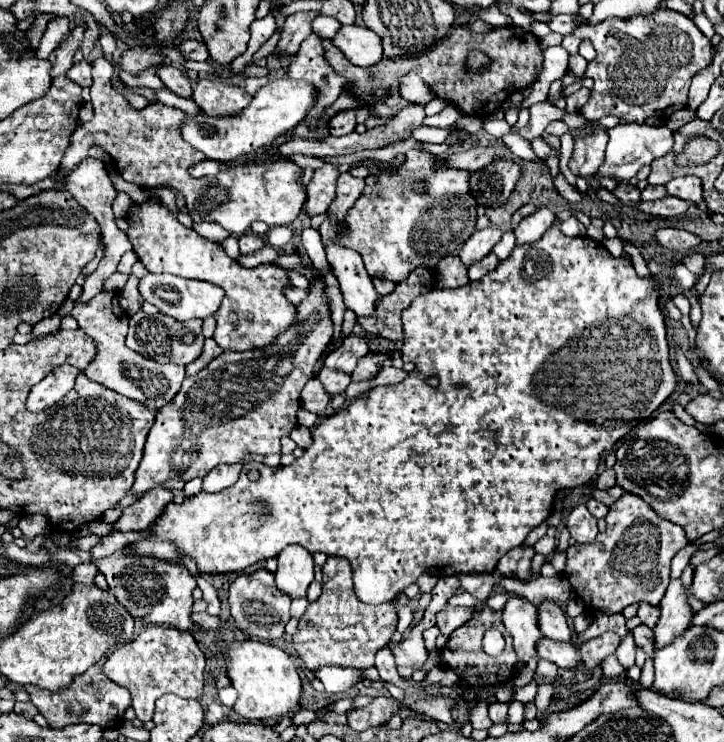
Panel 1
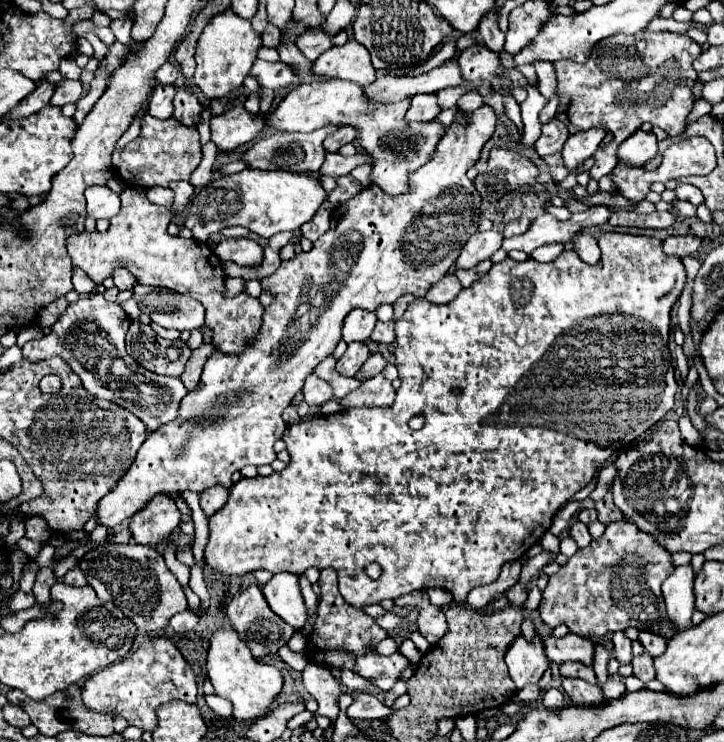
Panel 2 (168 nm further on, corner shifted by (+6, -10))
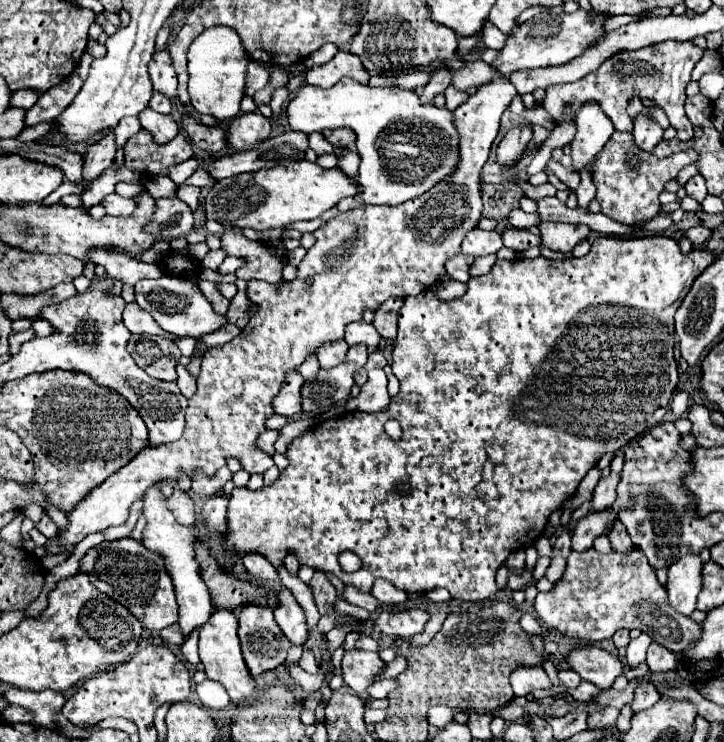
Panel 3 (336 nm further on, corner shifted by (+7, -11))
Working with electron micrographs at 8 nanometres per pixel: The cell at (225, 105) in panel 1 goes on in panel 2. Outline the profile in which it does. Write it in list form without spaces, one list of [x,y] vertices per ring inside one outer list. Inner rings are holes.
[[[238,104],[230,106],[220,116],[212,116],[210,130],[212,142],[218,146],[218,150],[230,152],[254,140],[264,130],[264,122],[260,114],[250,114],[242,104]]]

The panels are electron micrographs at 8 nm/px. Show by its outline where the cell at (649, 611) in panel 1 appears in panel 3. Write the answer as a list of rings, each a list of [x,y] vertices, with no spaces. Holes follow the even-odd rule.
[[[651,643],[647,649],[647,665],[653,671],[669,671],[677,665],[677,655],[673,655],[673,651],[665,651],[659,643]]]

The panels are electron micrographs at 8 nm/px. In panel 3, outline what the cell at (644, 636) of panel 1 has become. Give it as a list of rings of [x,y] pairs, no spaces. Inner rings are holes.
[[[639,677],[635,681],[639,681],[639,687],[635,691],[635,699],[633,699],[633,705],[631,705],[633,713],[647,709],[647,707],[655,705],[661,699],[661,695],[655,691],[655,687],[649,683],[647,677]]]

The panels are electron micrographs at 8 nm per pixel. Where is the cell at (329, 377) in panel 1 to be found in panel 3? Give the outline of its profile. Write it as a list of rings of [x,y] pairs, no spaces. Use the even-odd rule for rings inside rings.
[[[341,341],[341,343],[329,343],[325,347],[321,347],[321,351],[317,351],[317,359],[321,363],[321,369],[333,369],[337,367],[347,355],[347,343]]]

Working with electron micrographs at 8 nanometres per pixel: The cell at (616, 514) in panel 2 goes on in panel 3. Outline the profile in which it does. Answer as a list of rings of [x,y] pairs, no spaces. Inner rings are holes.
[[[617,519],[609,527],[607,537],[609,537],[609,541],[611,541],[611,545],[613,545],[615,551],[629,551],[629,547],[633,547],[633,543],[631,543],[627,531],[625,531],[625,525],[621,521],[617,521]]]

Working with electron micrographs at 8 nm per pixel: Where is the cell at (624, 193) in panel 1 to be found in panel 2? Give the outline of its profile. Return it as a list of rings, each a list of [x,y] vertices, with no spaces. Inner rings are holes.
[[[594,206],[594,208],[588,208],[586,212],[572,214],[572,218],[566,220],[566,222],[560,222],[554,216],[546,214],[546,216],[536,218],[530,224],[530,230],[526,234],[506,238],[502,248],[506,252],[510,252],[510,250],[524,250],[526,254],[530,254],[532,250],[536,250],[538,246],[544,246],[544,244],[554,244],[554,242],[566,244],[580,230],[584,230],[588,226],[604,224],[608,220],[608,216],[610,216],[610,210],[604,208],[604,206]]]

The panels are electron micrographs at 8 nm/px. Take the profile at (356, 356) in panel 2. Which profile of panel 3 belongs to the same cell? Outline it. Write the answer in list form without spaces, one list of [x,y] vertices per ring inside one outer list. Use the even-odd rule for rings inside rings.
[[[353,345],[349,347],[347,359],[341,365],[329,371],[319,371],[315,383],[305,383],[301,393],[303,411],[309,415],[319,415],[319,411],[325,411],[331,405],[345,401],[355,383],[353,375],[367,363],[367,355],[369,353],[365,345]]]

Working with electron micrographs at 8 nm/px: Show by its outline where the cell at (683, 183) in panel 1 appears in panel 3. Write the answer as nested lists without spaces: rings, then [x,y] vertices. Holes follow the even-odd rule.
[[[695,175],[691,177],[687,183],[685,183],[685,191],[691,199],[695,199],[697,203],[701,203],[705,197],[707,197],[707,187],[705,187],[705,179],[701,175]]]

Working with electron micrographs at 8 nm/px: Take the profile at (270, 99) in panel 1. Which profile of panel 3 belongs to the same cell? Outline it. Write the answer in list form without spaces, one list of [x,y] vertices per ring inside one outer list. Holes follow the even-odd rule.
[[[341,79],[337,85],[333,85],[331,89],[321,89],[321,87],[313,87],[313,85],[303,85],[293,99],[287,105],[285,111],[287,123],[293,131],[303,131],[303,133],[313,133],[313,131],[325,131],[325,129],[337,129],[337,127],[349,127],[355,131],[357,135],[357,153],[361,157],[361,165],[359,165],[359,181],[363,185],[363,201],[365,203],[373,203],[373,205],[401,205],[409,199],[415,199],[417,195],[423,195],[425,191],[429,191],[429,187],[433,187],[433,183],[437,183],[439,179],[443,179],[445,175],[449,175],[449,171],[453,171],[455,163],[457,163],[457,131],[453,127],[453,113],[445,107],[445,109],[437,109],[435,105],[423,105],[419,101],[419,97],[413,91],[401,91],[401,89],[377,89],[377,87],[369,87],[363,83],[357,83],[353,79]]]

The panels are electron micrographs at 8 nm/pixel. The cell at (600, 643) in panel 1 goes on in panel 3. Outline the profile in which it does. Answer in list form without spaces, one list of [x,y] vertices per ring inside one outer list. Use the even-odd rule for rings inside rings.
[[[561,669],[561,671],[559,671],[559,681],[561,681],[567,689],[575,689],[575,687],[579,687],[581,677],[579,677],[575,671],[571,671],[571,669]]]

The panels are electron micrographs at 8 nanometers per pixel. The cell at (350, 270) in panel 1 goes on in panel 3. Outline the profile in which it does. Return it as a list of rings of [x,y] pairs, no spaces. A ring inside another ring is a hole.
[[[361,319],[361,321],[349,323],[345,327],[345,341],[347,341],[349,347],[359,345],[359,343],[363,343],[367,347],[377,347],[379,341],[381,341],[381,335],[377,333],[377,329],[371,323]]]

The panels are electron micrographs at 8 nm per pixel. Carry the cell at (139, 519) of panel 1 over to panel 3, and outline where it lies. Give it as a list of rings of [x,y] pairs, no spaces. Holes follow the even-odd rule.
[[[175,489],[175,493],[167,499],[167,507],[175,515],[177,523],[181,523],[185,527],[193,527],[195,525],[195,521],[197,521],[195,505],[193,505],[193,499],[187,493],[181,493],[179,489]]]

